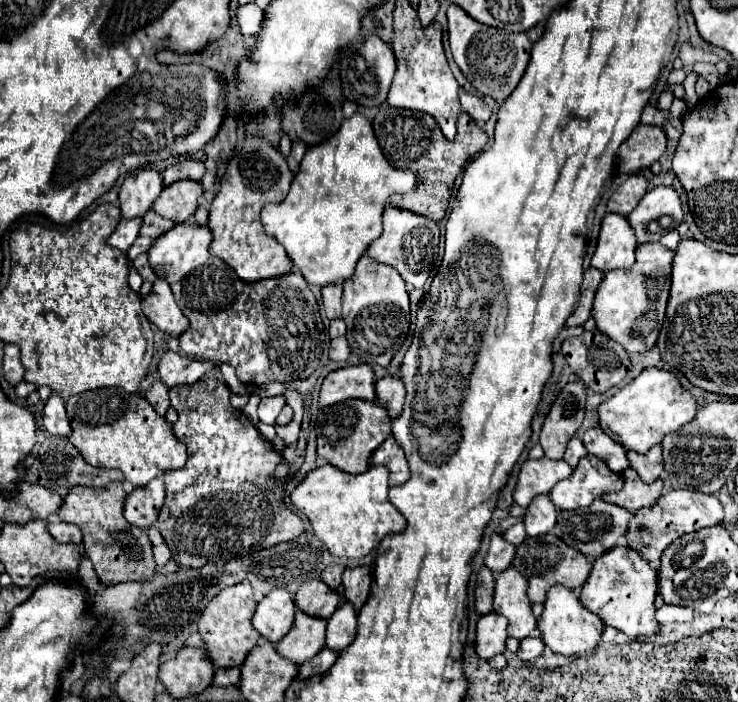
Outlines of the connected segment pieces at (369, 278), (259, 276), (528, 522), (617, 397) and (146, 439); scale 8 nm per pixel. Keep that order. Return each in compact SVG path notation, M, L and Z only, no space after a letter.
M364 254L356 262L354 274L344 282L342 306L342 318L348 326L346 338L352 352L366 364L388 366L410 330L408 292L398 270L392 270L392 266L376 262L368 254Z
M260 134L248 136L226 166L226 174L220 180L220 190L210 206L208 228L214 234L210 254L222 258L246 282L264 280L294 270L294 264L288 258L284 246L280 246L274 236L266 234L260 222L262 206L266 202L280 202L288 194L292 178L294 174L288 168L282 152Z
M538 496L528 506L528 512L524 516L524 526L528 530L528 536L542 536L548 534L558 520L558 508L552 504L548 496Z
M646 368L638 378L626 384L610 400L598 408L600 428L628 450L646 454L654 444L660 444L666 434L680 430L698 414L698 402L690 390L686 390L678 376L662 368Z
M100 388L76 394L66 400L72 432L68 440L92 466L116 468L132 486L144 486L166 470L182 468L188 452L166 422L156 414L142 394L126 394L122 388Z

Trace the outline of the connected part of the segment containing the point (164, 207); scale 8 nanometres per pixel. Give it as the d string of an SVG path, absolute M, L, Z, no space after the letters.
M180 180L172 186L166 186L164 194L154 202L152 208L164 218L170 218L174 222L186 222L194 216L202 192L204 188L200 182Z

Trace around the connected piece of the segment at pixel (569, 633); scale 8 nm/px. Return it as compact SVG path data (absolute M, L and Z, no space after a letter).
M554 586L544 602L544 614L538 618L538 628L542 632L544 644L552 652L562 656L582 656L582 654L592 654L596 650L606 626L596 614L592 614L582 606L574 590L564 586Z

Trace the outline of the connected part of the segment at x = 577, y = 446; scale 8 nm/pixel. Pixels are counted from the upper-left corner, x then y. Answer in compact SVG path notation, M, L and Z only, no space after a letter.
M572 438L572 440L568 442L568 448L566 448L566 454L564 454L564 460L566 460L570 466L578 466L578 460L580 460L582 456L586 456L586 454L588 454L588 452L586 452L582 440L580 440L580 438Z

